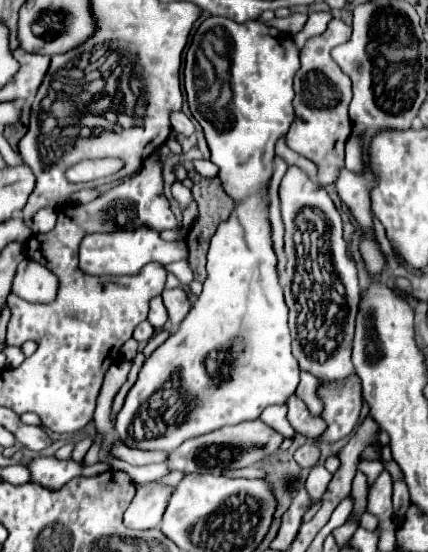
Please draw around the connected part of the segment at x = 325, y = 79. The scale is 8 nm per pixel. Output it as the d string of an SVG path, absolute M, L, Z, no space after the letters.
M334 17L322 35L310 37L306 41L306 45L300 51L302 67L294 77L296 119L286 133L286 145L316 165L318 169L316 181L320 185L332 185L338 179L338 173L344 167L344 145L352 131L348 119L348 105L352 101L352 83L350 77L338 67L338 63L330 55L330 51L336 45L342 45L348 39L350 27L340 17Z

